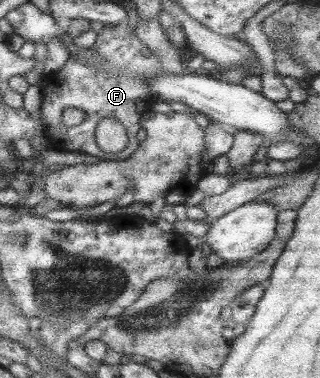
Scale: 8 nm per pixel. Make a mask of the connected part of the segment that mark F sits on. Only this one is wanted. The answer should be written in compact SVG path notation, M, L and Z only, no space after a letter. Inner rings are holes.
M127 24L104 26L103 30L96 34L95 42L89 50L97 52L97 58L101 58L107 64L107 71L93 69L83 61L79 61L79 57L69 55L66 63L57 72L42 74L38 84L41 93L39 121L47 138L45 148L95 156L95 150L91 149L93 129L103 117L115 117L125 129L127 144L123 150L110 153L110 156L95 156L95 158L99 158L99 161L124 159L137 149L141 136L141 118L150 110L152 104L157 102L150 94L148 85L153 74L161 69L159 61L157 55L151 53L137 36L128 30ZM65 108L83 110L85 112L83 121L71 127L63 125L61 112Z

